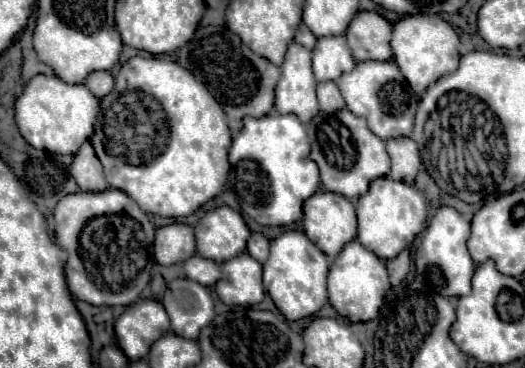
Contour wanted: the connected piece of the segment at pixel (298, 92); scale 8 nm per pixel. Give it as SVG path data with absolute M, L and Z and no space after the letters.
M291 43L281 65L281 79L275 87L275 109L279 113L293 113L301 123L309 123L319 113L319 103L315 97L315 77L311 71L311 51L299 43Z

